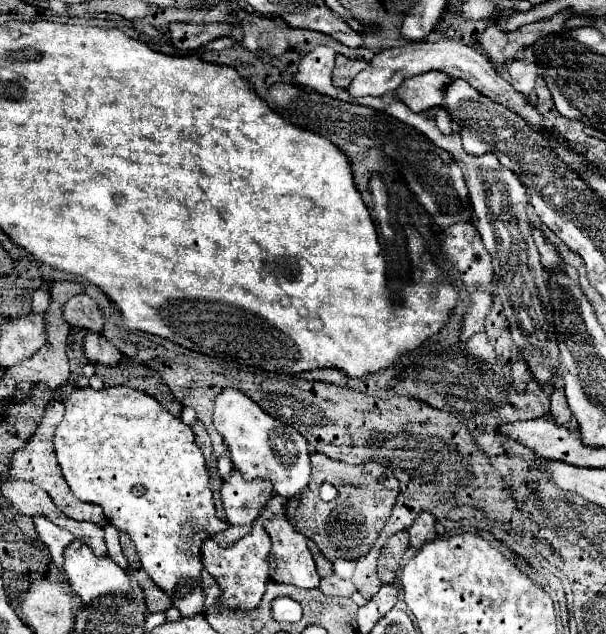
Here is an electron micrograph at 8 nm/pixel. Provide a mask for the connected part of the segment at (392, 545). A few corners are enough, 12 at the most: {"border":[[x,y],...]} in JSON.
{"border":[[409,533],[387,539],[381,549],[383,583],[393,583],[391,563],[399,563],[409,547]]}

